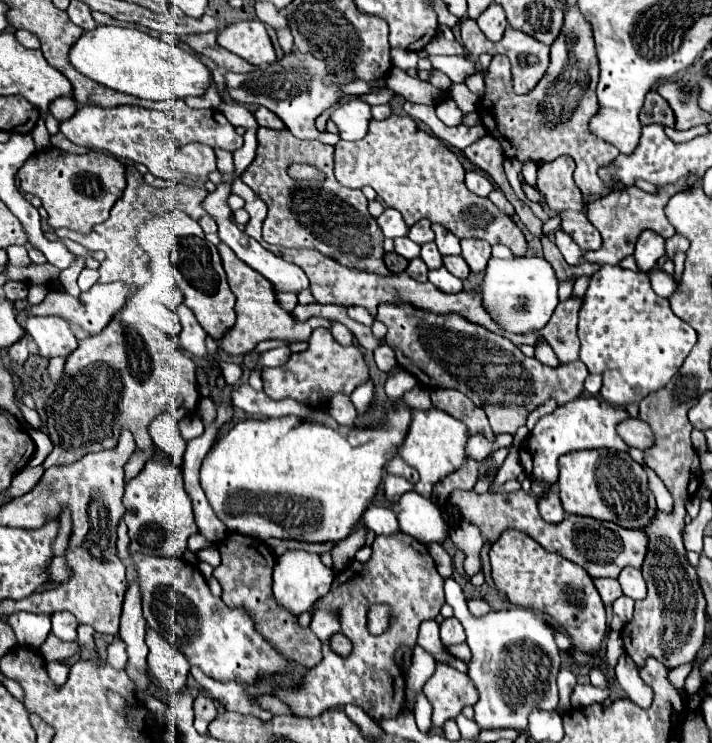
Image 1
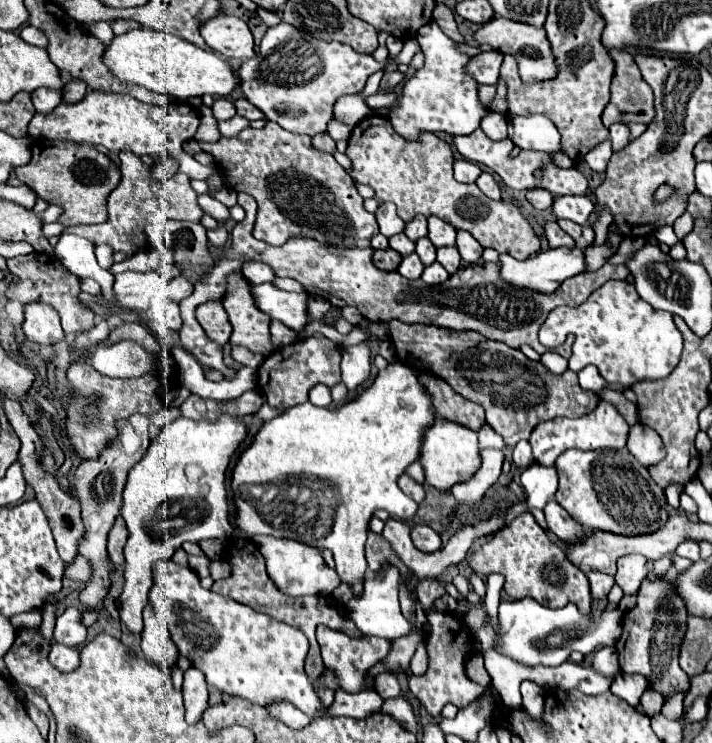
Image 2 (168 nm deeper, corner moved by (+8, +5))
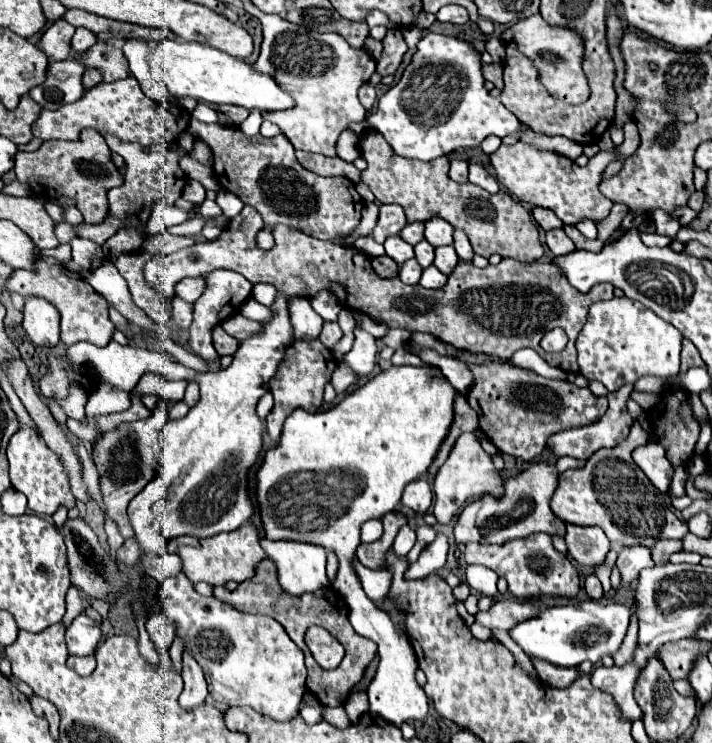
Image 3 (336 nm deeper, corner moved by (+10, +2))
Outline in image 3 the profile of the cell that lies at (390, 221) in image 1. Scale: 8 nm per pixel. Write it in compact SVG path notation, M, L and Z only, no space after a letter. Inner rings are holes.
M382 204L380 206L380 216L378 224L372 232L372 238L376 242L384 242L392 234L400 234L400 230L406 226L406 216L404 210L398 204Z

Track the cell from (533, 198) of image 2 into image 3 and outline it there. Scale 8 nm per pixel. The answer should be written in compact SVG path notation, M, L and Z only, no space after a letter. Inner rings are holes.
M534 208L534 218L536 218L536 222L544 228L544 230L554 230L554 228L564 228L564 222L556 216L556 214L552 214L550 210L544 210L544 208Z

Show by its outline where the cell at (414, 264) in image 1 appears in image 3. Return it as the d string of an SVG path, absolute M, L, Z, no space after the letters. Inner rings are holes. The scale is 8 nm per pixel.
M412 258L412 260L408 260L408 262L404 262L404 264L400 266L398 278L400 278L404 284L418 284L420 274L422 274L422 268L420 268L420 264L416 262L416 258Z

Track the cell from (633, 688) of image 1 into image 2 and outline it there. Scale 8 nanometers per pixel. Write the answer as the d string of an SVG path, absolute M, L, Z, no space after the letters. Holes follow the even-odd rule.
M646 689L644 695L642 695L642 699L640 699L640 707L642 707L642 711L644 711L646 715L650 715L650 717L654 717L654 715L660 713L662 703L664 703L662 695L660 695L658 691L652 691L652 689Z

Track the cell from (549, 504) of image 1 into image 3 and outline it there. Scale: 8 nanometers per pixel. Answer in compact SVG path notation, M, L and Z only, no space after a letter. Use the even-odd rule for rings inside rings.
M566 526L566 544L570 556L582 564L582 566L602 566L608 552L610 552L610 540L598 526Z

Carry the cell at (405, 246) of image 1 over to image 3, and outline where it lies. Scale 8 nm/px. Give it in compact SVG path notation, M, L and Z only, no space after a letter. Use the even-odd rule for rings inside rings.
M390 236L390 238L386 238L384 248L386 248L386 254L388 254L390 258L394 258L400 266L402 266L406 260L414 258L414 248L412 248L408 242L404 242L400 236Z

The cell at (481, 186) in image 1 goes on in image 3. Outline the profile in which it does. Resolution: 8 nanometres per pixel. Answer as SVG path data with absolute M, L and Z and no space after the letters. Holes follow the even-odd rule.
M452 160L450 162L450 176L456 180L456 182L466 182L468 180L468 162L464 160Z

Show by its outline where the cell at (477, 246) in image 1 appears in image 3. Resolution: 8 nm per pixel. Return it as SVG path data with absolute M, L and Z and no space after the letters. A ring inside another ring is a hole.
M454 230L454 244L452 244L452 246L456 248L456 254L460 256L460 260L466 260L466 262L470 262L470 260L472 260L474 252L472 252L470 240L468 240L468 236L466 236L464 232Z

